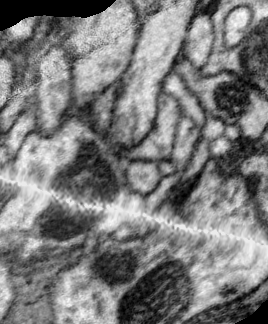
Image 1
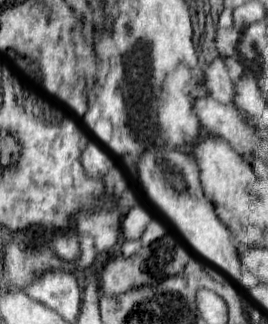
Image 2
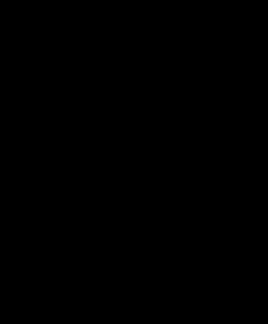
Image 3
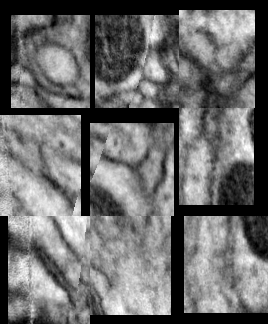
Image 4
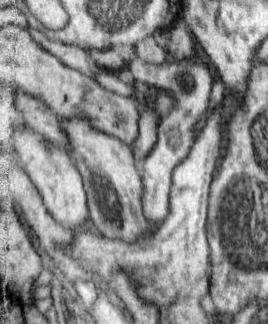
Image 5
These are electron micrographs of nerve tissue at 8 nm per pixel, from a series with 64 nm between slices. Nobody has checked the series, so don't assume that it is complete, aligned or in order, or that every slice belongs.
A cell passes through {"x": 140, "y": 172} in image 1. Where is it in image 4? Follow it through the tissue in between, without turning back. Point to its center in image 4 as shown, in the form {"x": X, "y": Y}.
{"x": 151, "y": 170}

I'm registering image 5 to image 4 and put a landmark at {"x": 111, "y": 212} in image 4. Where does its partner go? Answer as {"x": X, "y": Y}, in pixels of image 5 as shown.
{"x": 99, "y": 184}

